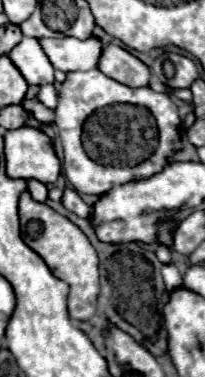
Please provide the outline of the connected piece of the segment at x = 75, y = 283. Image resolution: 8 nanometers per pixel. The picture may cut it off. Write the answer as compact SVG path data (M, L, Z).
M24 192L20 196L18 208L20 208L20 224L22 224L24 242L44 258L44 262L48 264L48 268L52 270L52 274L56 278L64 280L70 286L70 294L68 294L70 316L78 318L78 320L88 320L96 310L96 298L100 292L98 254L96 254L94 246L90 244L86 234L74 222L70 222L66 216L58 214L50 206L36 202L30 196L30 192Z

